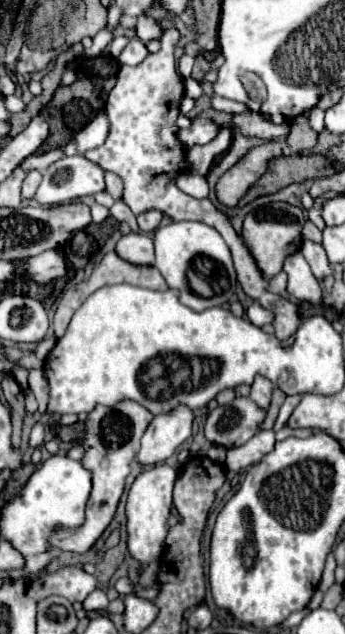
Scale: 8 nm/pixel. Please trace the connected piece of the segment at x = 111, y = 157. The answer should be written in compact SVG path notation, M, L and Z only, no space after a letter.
M172 27L162 37L162 49L158 53L148 55L140 65L128 67L122 65L116 75L116 85L108 95L106 101L106 115L110 121L110 133L108 139L96 147L84 153L90 161L98 163L102 169L116 173L124 181L124 197L122 201L130 207L134 217L146 213L146 211L160 211L170 221L202 221L206 225L212 225L218 229L218 233L224 237L226 245L232 251L238 283L242 285L244 293L248 297L254 297L264 309L272 311L274 315L274 331L280 341L288 341L294 331L300 325L298 307L290 303L288 299L274 295L268 287L270 277L262 275L258 271L258 263L254 263L254 255L250 255L250 247L246 247L246 241L242 235L238 235L220 209L212 205L210 199L194 199L182 189L178 189L176 179L180 173L190 171L190 161L186 159L188 147L178 137L178 125L176 119L180 115L180 101L184 97L184 79L176 69L176 57L174 49L180 41L180 33Z

